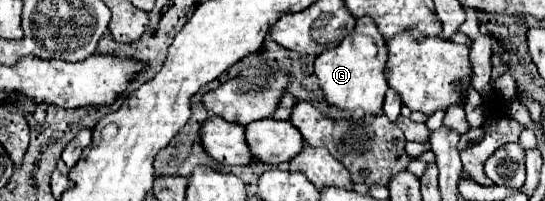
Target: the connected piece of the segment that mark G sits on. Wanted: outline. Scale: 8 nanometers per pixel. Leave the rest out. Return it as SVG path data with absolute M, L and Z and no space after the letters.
M362 17L356 21L356 27L342 43L330 51L324 51L316 57L314 71L320 79L320 89L324 93L324 99L328 105L356 111L362 109L366 115L378 115L382 113L384 95L388 91L386 79L384 79L384 65L388 59L386 41L376 29L374 21L370 17Z

